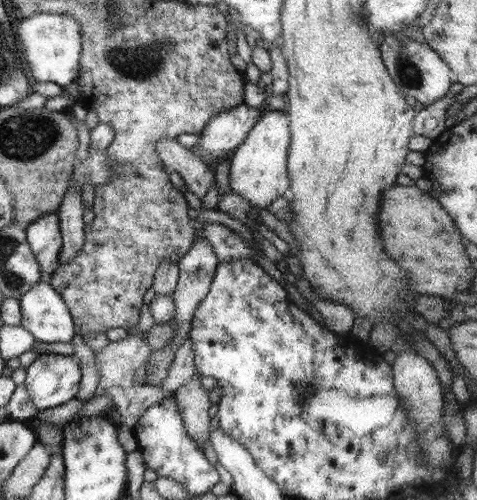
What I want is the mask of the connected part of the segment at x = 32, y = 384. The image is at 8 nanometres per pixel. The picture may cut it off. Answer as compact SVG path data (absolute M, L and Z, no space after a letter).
M46 353L25 369L23 383L38 411L66 404L78 394L81 368L74 355Z

